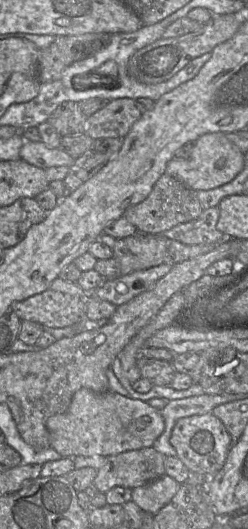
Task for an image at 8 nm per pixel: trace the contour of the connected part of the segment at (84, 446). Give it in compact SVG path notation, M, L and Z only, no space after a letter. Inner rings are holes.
M82 388L72 397L66 412L46 422L50 447L64 458L101 455L109 457L130 450L153 447L163 433L165 422L160 410L147 402L115 392L97 393Z

